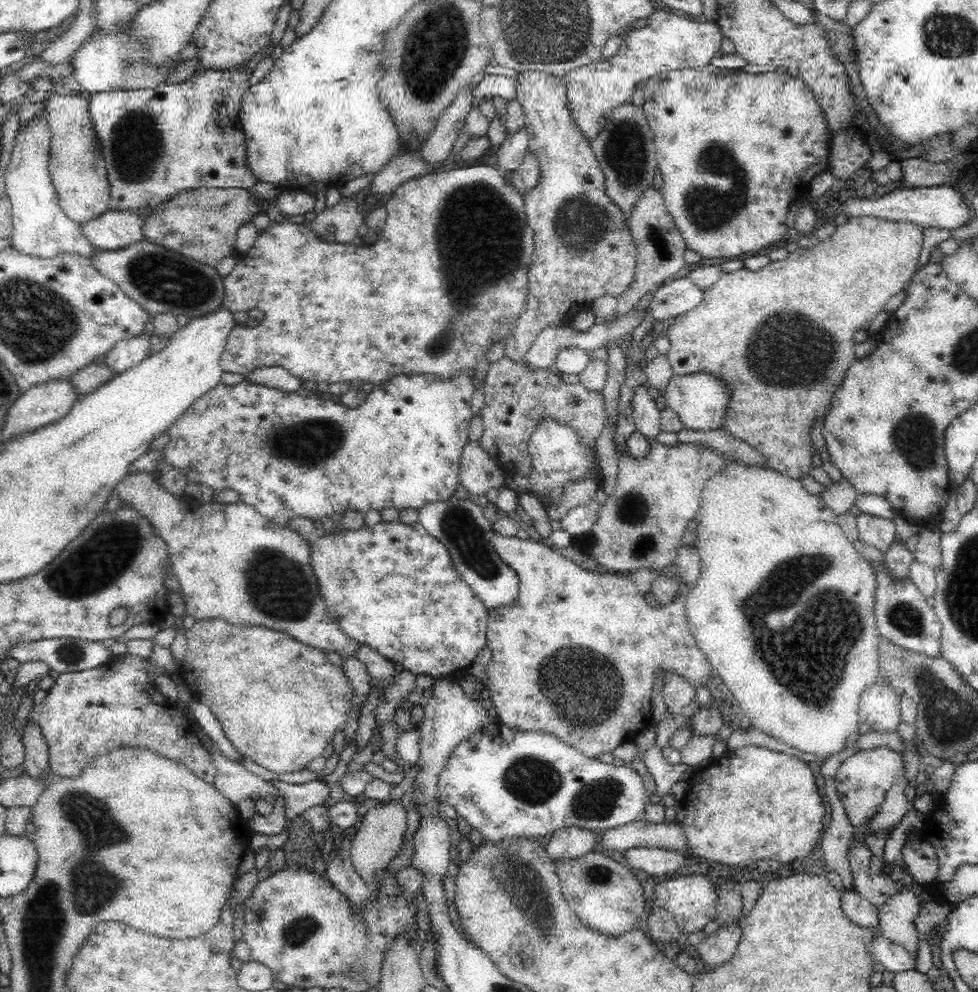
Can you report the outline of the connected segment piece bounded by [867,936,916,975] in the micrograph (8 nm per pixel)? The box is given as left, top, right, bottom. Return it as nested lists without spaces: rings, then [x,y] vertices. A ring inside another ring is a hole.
[[[874,936],[868,942],[867,953],[872,959],[872,963],[880,964],[884,971],[894,973],[905,972],[916,968],[916,962],[908,956],[908,953],[887,939],[880,936]]]

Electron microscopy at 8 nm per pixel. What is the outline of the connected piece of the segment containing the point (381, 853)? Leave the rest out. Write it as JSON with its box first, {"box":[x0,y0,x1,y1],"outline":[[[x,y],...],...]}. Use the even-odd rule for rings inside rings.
{"box":[349,801,407,890],"outline":[[[407,801],[400,804],[378,803],[358,823],[358,832],[350,843],[349,857],[355,874],[371,890],[376,885],[376,876],[388,866],[401,848],[402,836],[407,827],[406,805]]]}

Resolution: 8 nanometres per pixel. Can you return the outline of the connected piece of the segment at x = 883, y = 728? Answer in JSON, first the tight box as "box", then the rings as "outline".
{"box":[859,686,903,732],"outline":[[[870,686],[860,694],[859,720],[866,722],[874,732],[897,732],[903,722],[901,697],[890,686]]]}

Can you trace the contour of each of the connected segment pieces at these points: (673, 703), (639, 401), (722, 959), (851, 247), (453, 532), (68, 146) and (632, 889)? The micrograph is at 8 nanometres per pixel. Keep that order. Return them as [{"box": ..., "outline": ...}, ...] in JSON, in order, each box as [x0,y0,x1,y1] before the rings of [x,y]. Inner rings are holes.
[{"box":[662,672,696,722],"outline":[[[673,672],[663,673],[663,677],[662,696],[667,712],[680,722],[683,720],[684,708],[696,702],[694,698],[696,688]]]},{"box":[632,386,661,439],"outline":[[[645,386],[636,388],[636,394],[632,398],[632,419],[636,431],[648,439],[656,439],[661,434],[660,411],[654,403],[655,399],[648,395]]]},{"box":[697,927,742,971],"outline":[[[738,927],[721,928],[718,934],[704,938],[697,947],[700,962],[707,971],[716,971],[719,967],[730,963],[736,956],[741,942],[742,930]]]},{"box":[667,216,924,479],"outline":[[[858,216],[847,217],[845,224],[838,226],[834,234],[820,241],[813,249],[796,249],[788,257],[781,261],[770,261],[768,266],[757,271],[748,270],[744,267],[734,272],[722,272],[718,282],[714,286],[703,289],[703,300],[694,310],[686,314],[678,315],[667,330],[670,345],[667,357],[676,374],[695,373],[708,371],[724,379],[724,383],[732,391],[732,400],[728,402],[724,430],[728,435],[760,452],[768,462],[770,468],[778,471],[788,478],[801,479],[810,474],[813,467],[810,459],[813,456],[814,446],[809,442],[809,432],[817,418],[824,418],[828,405],[831,404],[832,394],[839,387],[847,371],[856,358],[854,357],[854,334],[875,318],[875,313],[880,312],[892,296],[900,294],[906,289],[908,282],[914,276],[920,266],[918,258],[924,244],[924,229],[910,222],[888,222],[881,218]]]},{"box":[417,500,518,611],"outline":[[[457,500],[427,504],[419,510],[417,522],[432,538],[435,538],[450,555],[450,565],[459,574],[464,584],[485,604],[489,611],[506,606],[516,598],[518,578],[516,573],[504,565],[493,548],[493,530],[482,508],[471,500]]]},{"box":[45,92,110,227],"outline":[[[54,92],[45,98],[45,103],[47,125],[51,130],[51,146],[47,166],[51,181],[64,214],[80,227],[84,227],[86,222],[96,220],[104,212],[108,212],[110,202],[104,161],[100,154],[96,135],[92,130],[86,95],[82,93],[60,95]]]},{"box":[554,850,646,937],"outline":[[[598,850],[595,853],[590,851],[576,860],[554,862],[554,865],[560,877],[561,893],[572,913],[584,926],[610,937],[620,937],[643,927],[646,898],[637,872]]]}]

